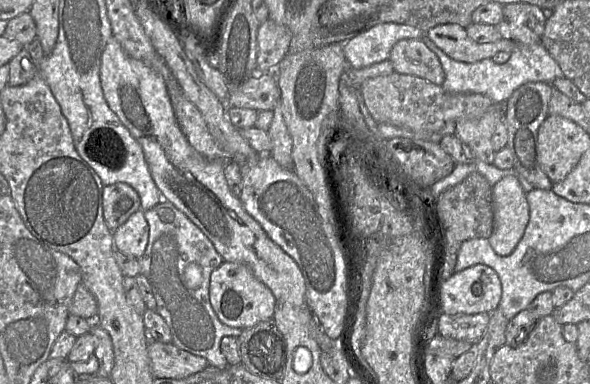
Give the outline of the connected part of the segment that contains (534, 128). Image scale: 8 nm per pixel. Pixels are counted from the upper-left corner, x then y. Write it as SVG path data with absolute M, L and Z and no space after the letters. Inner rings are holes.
M528 82L518 87L503 104L503 122L508 130L508 144L514 156L514 168L534 188L552 190L553 182L543 171L538 147L538 130L549 115L553 86L545 82Z

